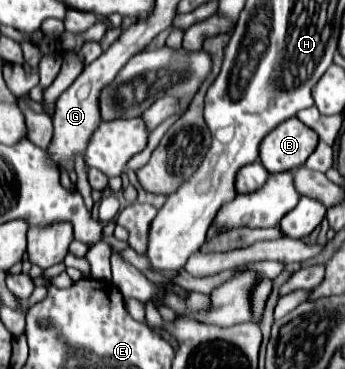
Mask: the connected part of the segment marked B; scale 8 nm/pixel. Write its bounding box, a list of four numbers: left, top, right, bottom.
[259,118,317,174]

